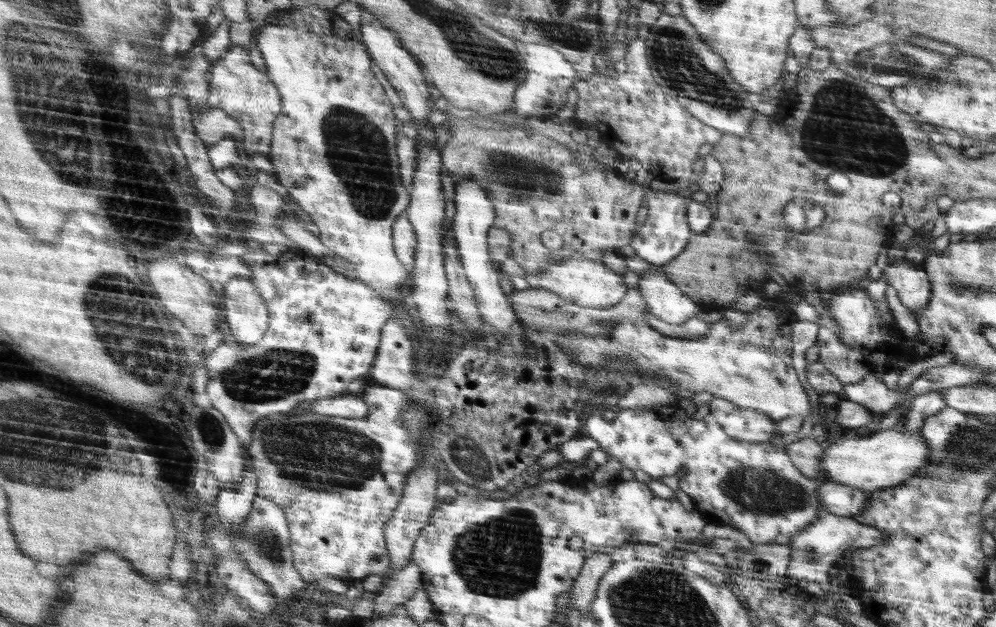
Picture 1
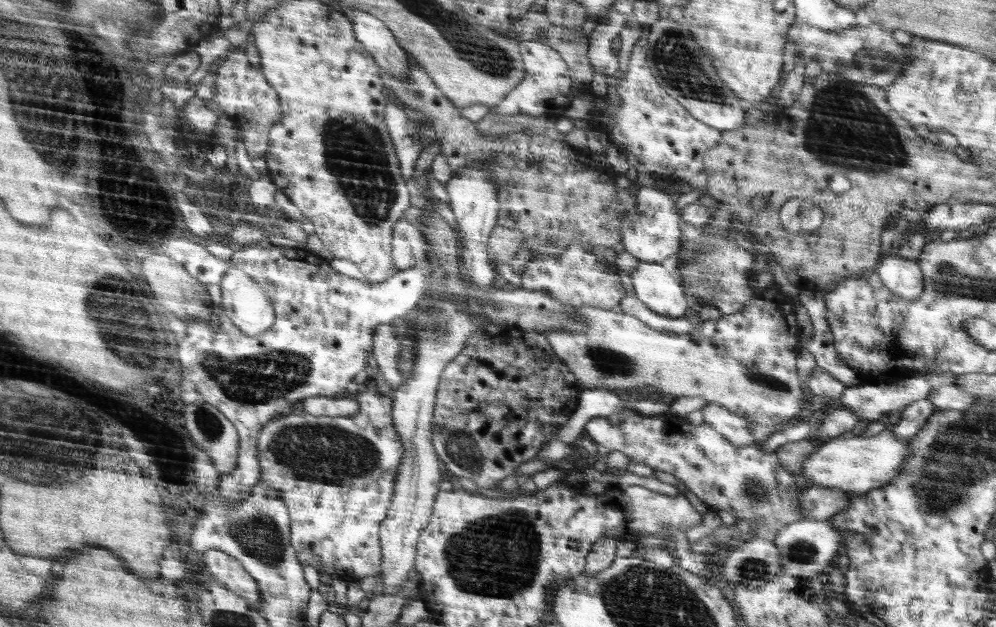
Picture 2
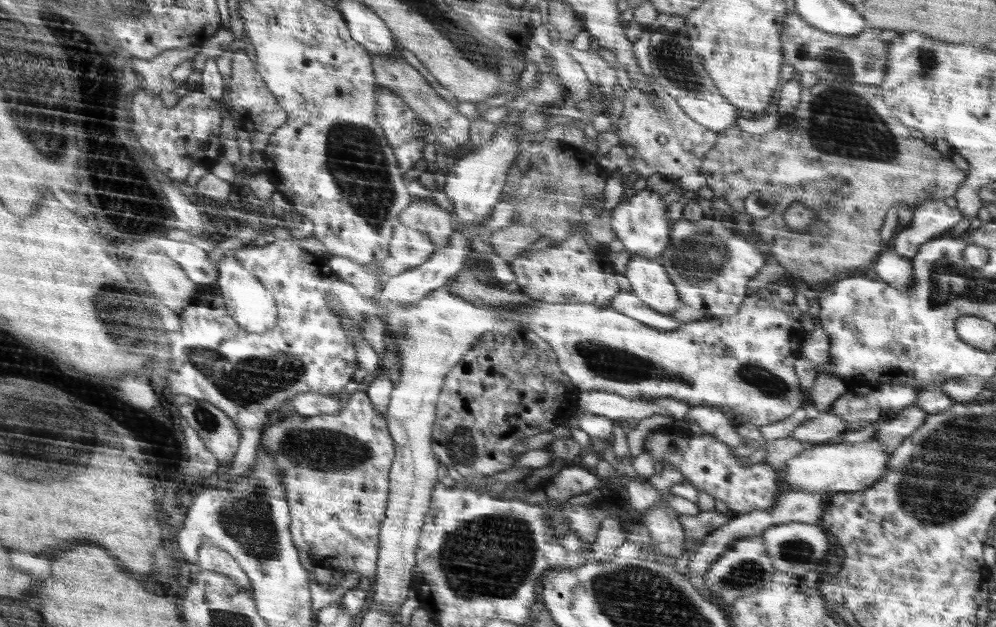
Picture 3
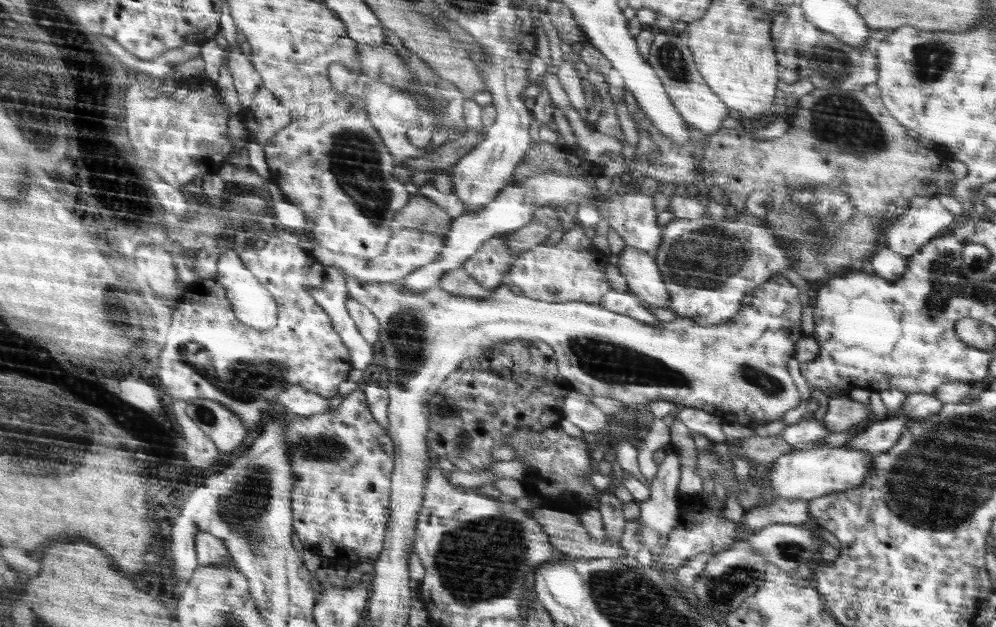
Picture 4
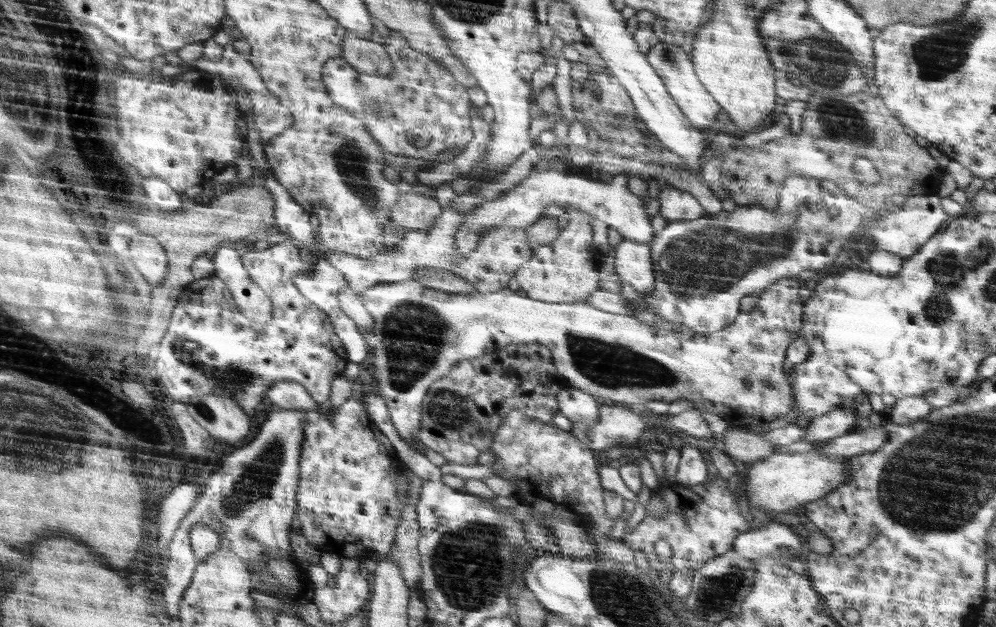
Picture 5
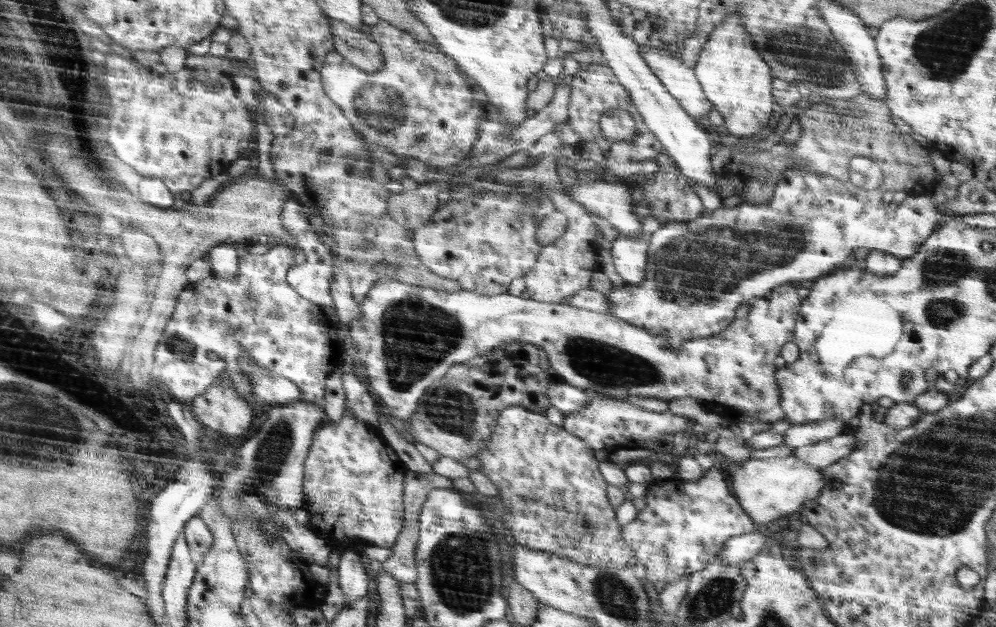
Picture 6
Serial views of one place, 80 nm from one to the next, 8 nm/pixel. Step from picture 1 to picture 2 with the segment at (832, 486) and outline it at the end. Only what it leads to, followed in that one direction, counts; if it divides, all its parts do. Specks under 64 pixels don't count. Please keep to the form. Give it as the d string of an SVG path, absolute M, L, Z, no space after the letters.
M830 486L808 487L800 497L803 518L806 520L826 520L848 506L850 491Z

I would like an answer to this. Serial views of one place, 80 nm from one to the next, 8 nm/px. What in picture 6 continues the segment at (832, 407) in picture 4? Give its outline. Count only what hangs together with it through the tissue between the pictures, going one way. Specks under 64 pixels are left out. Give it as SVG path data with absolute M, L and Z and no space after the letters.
M826 418L812 423L794 425L786 430L784 445L798 448L827 440L842 434L846 424L847 422L842 421L841 418L835 418L834 420Z

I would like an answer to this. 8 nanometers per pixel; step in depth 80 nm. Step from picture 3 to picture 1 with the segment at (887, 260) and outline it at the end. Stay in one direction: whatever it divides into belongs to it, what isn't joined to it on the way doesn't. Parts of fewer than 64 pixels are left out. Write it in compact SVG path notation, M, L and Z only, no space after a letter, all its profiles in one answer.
M894 261L877 272L896 291L900 302L912 312L921 311L931 300L931 281L922 265Z

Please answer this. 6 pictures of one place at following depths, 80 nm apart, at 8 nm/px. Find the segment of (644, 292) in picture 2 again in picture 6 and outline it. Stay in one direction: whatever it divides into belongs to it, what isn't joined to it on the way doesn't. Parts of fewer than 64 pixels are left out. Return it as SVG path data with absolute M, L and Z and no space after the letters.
M651 216L642 217L639 235L618 235L615 240L606 244L611 252L616 272L626 283L646 281L650 238L661 226L661 222Z

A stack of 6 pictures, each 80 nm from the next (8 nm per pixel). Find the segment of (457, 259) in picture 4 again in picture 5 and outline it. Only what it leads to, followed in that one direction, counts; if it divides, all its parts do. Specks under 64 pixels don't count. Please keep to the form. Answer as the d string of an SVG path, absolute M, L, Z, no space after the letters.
M553 169L537 170L530 172L522 179L514 189L500 193L493 201L478 204L477 207L467 213L461 228L457 230L456 246L459 253L467 253L476 248L479 236L489 228L504 225L512 228L530 226L534 221L542 217L544 208L556 204L560 207L575 206L578 210L590 214L593 218L602 220L609 228L614 228L624 239L644 243L649 242L656 234L652 230L650 216L646 213L646 205L641 197L634 195L628 189L628 176L616 175L610 182L599 179L590 179L586 175L577 175L576 170L566 174Z

